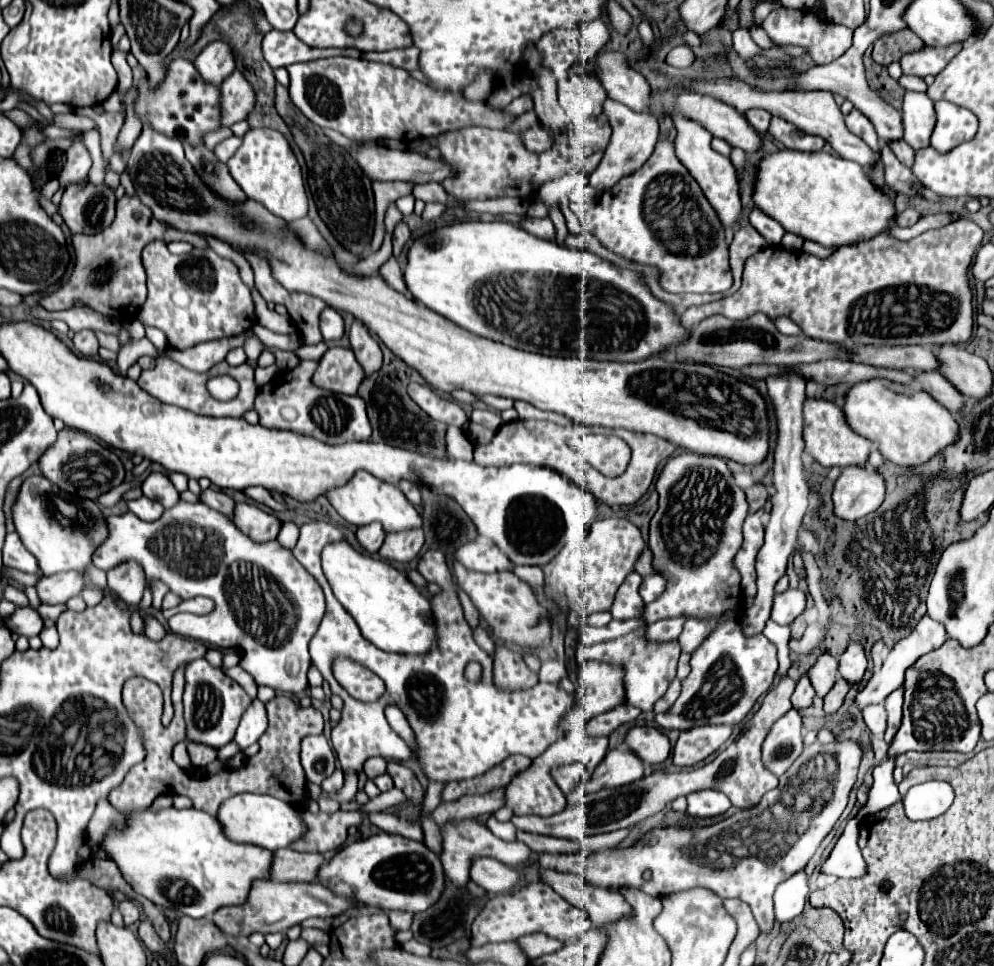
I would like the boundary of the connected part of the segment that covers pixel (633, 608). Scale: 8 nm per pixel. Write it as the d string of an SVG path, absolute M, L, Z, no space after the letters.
M635 572L635 574L629 574L625 584L619 588L617 596L615 596L615 602L611 606L611 614L613 618L619 618L619 620L629 620L629 618L641 618L643 616L643 608L645 608L645 602L643 598L639 596L639 586L641 586L643 578Z

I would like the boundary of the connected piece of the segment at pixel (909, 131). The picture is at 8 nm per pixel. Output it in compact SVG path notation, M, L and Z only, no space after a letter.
M907 92L903 100L903 126L905 142L915 150L927 148L931 132L935 128L933 100L921 92Z

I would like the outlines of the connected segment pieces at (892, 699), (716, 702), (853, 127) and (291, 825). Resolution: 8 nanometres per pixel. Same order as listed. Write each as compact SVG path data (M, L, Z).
M903 686L897 688L895 692L891 692L885 700L885 708L887 708L887 714L889 714L887 730L885 730L885 742L891 742L895 732L901 726L901 706L903 706Z
M737 620L725 622L693 652L691 672L681 682L679 698L667 712L655 714L655 722L663 730L679 730L679 732L691 730L695 726L705 726L705 724L729 724L729 726L739 724L751 712L757 698L769 690L775 672L777 672L777 648L765 636L745 638L741 632L741 624Z
M853 108L847 116L845 116L845 124L847 128L859 136L869 148L875 148L879 150L879 138L877 138L877 132L873 128L873 124L869 122L869 118L865 118L857 108Z
M237 794L225 800L219 806L217 820L219 824L223 824L223 832L227 832L229 840L255 844L267 850L287 848L291 842L299 840L307 830L299 812L291 808L291 804L273 796L261 796L261 794Z

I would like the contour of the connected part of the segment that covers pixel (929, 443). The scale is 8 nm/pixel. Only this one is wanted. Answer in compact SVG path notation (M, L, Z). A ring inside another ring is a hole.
M883 378L853 384L845 394L843 414L855 432L871 440L887 460L899 466L927 462L933 454L955 442L959 434L959 426L951 412L927 392L915 388L913 384L897 384Z

